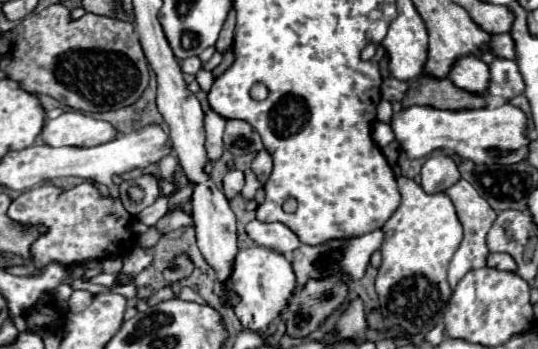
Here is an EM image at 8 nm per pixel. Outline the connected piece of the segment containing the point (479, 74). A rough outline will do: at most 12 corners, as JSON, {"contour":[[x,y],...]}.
{"contour":[[474,55],[458,59],[450,81],[474,95],[488,93],[488,65]]}

